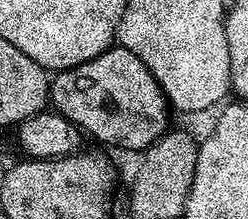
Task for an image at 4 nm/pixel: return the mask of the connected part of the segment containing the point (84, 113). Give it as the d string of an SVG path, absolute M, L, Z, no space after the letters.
M115 45L84 65L59 71L50 80L53 110L102 143L145 152L171 126L171 108L154 74L126 47Z

